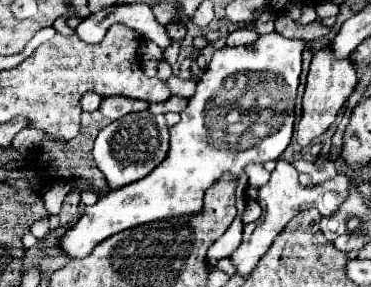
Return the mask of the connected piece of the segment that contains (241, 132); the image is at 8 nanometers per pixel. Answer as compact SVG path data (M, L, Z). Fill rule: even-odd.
M271 32L259 36L251 46L223 46L221 50L215 50L209 68L197 82L195 96L189 98L187 108L181 112L181 122L169 130L171 148L165 162L161 162L153 174L141 178L141 182L105 192L97 204L85 206L83 216L59 238L59 250L69 258L83 258L89 256L99 242L127 228L163 218L197 214L203 206L205 190L225 172L231 172L237 178L235 202L239 214L227 232L209 246L207 262L215 266L217 260L229 258L241 244L241 214L245 210L247 188L245 166L251 162L265 164L277 160L289 146L295 120L293 108L301 74L301 54L305 46L303 40L289 40ZM239 102L247 102L247 112Z

